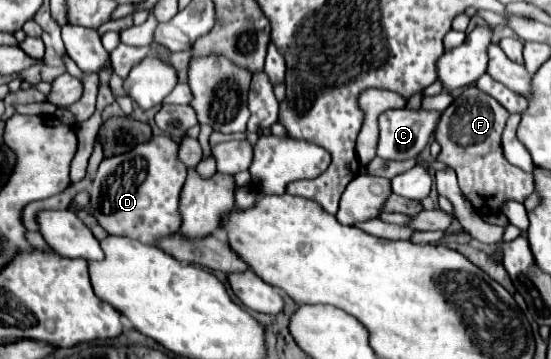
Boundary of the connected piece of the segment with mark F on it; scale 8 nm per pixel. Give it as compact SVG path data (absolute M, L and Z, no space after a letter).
M469 85L443 111L435 129L435 139L441 145L437 161L459 169L459 189L479 215L495 215L507 201L523 203L533 193L533 177L503 157L501 131L507 117L509 111L505 107L475 85Z

